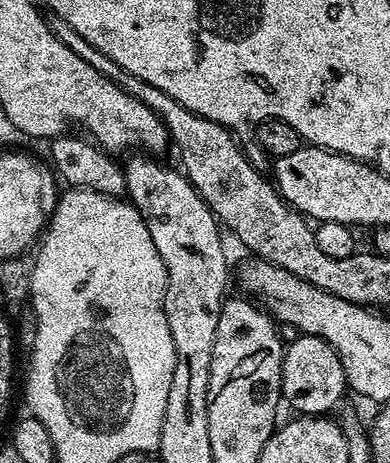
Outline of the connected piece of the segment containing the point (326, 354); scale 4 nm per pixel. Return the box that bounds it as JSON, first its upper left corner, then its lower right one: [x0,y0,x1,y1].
[280,335,349,415]

